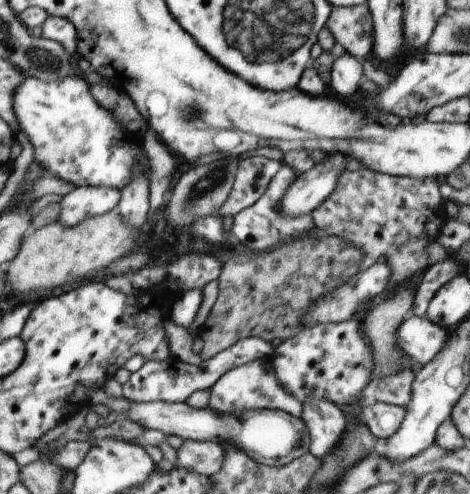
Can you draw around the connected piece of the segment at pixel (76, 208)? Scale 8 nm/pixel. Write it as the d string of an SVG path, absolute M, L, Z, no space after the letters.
M80 186L64 195L59 203L59 222L66 228L78 226L82 220L100 216L117 208L121 192L110 186Z

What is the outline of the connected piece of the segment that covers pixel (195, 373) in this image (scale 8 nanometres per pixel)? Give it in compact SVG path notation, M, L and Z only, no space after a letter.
M250 337L244 338L244 340L238 340L230 347L222 350L222 352L218 352L218 354L216 354L213 358L203 360L200 365L192 365L173 358L168 358L168 360L164 360L164 362L160 362L160 360L145 360L144 366L142 366L138 372L133 372L130 378L128 378L128 381L122 384L122 396L130 402L136 402L136 404L158 401L169 403L186 403L186 399L190 396L190 394L192 394L192 392L195 392L196 390L211 389L229 370L238 368L239 366L244 366L244 364L248 364L248 362L254 362L254 360L258 360L258 358L272 356L273 349L274 348L271 343L266 342L263 338Z

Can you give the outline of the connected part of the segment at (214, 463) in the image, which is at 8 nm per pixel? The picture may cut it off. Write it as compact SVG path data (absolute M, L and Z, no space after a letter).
M185 439L182 447L176 451L175 466L211 477L222 468L225 455L224 447L225 445L214 441Z

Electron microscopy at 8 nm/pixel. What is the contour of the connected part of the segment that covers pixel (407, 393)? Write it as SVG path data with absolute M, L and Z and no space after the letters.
M406 368L402 372L380 379L375 392L376 400L396 406L406 406L412 400L412 384L416 380L416 375L416 371Z

